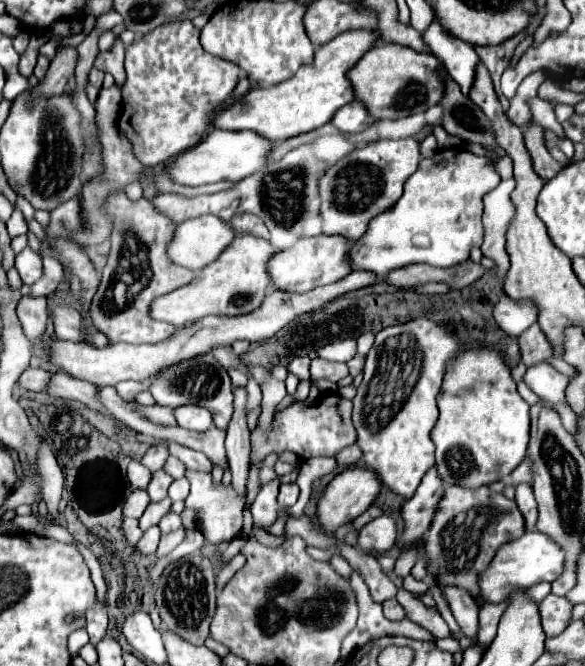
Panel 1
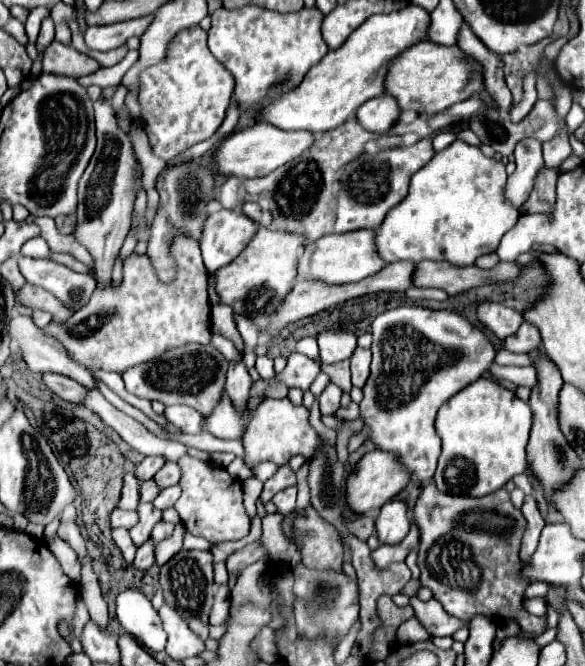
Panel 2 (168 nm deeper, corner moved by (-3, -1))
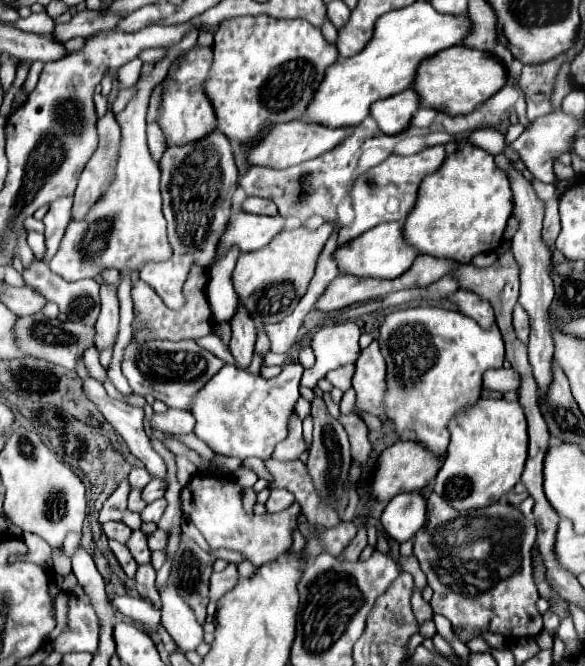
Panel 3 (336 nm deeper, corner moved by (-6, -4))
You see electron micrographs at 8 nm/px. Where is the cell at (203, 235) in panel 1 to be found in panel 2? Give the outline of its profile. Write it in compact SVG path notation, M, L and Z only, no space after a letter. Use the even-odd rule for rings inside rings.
M218 210L206 218L200 236L200 250L208 272L230 264L258 230L248 216L234 210Z

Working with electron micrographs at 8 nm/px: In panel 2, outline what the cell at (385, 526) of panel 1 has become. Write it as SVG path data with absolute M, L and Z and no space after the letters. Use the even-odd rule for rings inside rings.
M392 500L388 504L384 504L380 508L380 514L376 518L376 532L378 532L378 540L380 544L400 544L406 534L408 534L408 528L410 528L410 522L408 522L408 516L406 516L408 508L404 502L398 502L398 500Z

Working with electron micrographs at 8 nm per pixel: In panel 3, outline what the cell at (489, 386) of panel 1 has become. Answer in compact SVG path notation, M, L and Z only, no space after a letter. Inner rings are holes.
M479 399L473 407L467 409L465 415L461 413L449 423L449 431L451 443L447 449L447 459L437 473L433 487L439 497L443 497L447 503L451 503L451 507L459 511L469 511L497 503L507 491L515 487L515 483L521 479L527 457L527 423L517 401L509 403L505 399Z

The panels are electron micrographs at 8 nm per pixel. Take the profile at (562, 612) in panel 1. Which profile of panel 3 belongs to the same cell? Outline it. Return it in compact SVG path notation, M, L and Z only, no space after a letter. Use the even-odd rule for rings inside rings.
M431 493L427 505L427 525L415 535L413 553L427 575L427 585L435 591L429 601L433 611L451 621L455 635L463 643L487 631L511 639L539 635L543 619L537 611L539 591L531 567L531 547L537 537L535 525L505 501L485 509L457 511Z

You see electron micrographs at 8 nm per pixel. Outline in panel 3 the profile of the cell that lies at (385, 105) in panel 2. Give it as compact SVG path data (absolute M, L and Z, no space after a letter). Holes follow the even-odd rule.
M407 89L399 95L391 95L387 99L373 103L371 117L377 121L379 129L383 129L387 135L397 135L409 127L419 107L421 107L421 101L417 91Z

